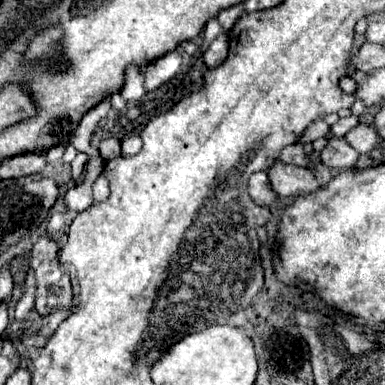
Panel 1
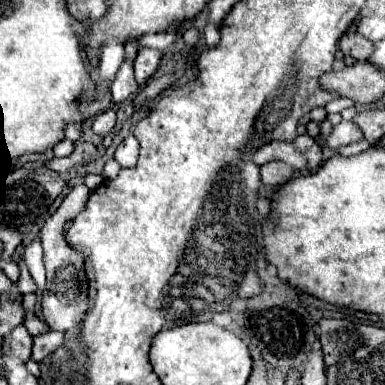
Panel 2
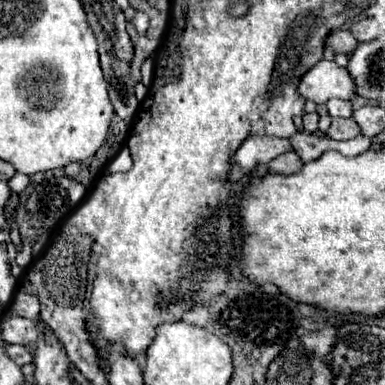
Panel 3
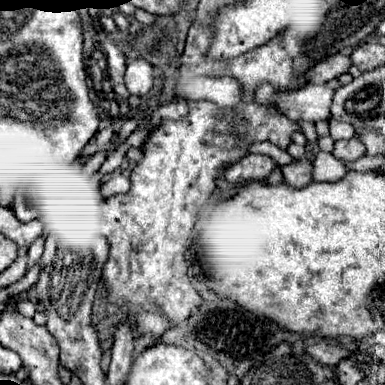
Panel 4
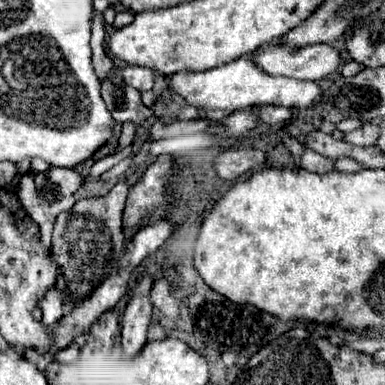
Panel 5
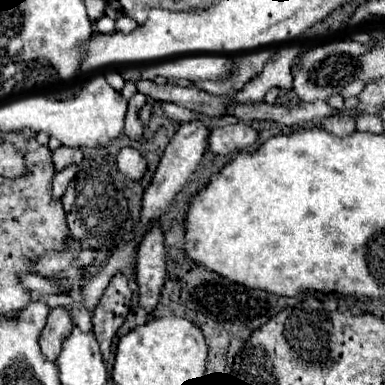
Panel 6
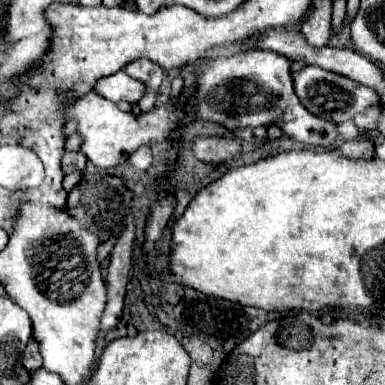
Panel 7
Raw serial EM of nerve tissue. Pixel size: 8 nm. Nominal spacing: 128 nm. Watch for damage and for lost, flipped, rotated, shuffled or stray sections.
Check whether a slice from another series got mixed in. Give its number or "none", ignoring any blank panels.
none

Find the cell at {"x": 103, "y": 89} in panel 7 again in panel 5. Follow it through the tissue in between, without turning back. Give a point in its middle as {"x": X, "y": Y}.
{"x": 239, "y": 85}

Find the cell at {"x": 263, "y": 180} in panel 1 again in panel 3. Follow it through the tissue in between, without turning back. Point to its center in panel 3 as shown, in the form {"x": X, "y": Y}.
{"x": 289, "y": 163}

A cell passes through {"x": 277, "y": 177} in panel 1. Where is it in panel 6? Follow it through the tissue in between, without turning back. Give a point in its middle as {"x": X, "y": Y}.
{"x": 223, "y": 141}

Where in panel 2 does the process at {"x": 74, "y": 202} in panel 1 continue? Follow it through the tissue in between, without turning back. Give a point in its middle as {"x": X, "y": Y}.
{"x": 66, "y": 299}

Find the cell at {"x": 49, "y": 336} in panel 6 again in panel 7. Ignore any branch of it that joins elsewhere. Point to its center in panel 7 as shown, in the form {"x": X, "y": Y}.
{"x": 32, "y": 360}

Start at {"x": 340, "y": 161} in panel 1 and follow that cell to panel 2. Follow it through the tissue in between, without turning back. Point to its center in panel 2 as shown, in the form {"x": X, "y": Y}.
{"x": 346, "y": 133}

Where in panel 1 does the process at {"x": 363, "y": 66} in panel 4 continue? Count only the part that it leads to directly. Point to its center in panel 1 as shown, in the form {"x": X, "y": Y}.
{"x": 383, "y": 33}

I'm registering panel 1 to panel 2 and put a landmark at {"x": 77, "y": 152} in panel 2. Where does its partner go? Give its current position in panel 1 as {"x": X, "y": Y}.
{"x": 78, "y": 155}

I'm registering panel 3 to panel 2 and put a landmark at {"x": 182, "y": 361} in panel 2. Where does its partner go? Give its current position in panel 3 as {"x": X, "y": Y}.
{"x": 176, "y": 358}

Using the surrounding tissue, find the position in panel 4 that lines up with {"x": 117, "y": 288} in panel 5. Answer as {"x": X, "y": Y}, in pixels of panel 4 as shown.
{"x": 109, "y": 291}

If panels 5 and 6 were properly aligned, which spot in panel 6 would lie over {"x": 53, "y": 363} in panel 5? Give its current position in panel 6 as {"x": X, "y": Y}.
{"x": 67, "y": 351}

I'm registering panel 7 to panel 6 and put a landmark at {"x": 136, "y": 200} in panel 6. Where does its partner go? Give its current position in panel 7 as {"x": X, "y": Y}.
{"x": 136, "y": 214}

